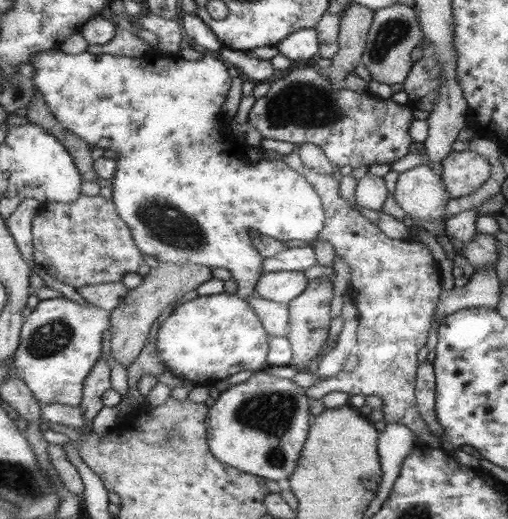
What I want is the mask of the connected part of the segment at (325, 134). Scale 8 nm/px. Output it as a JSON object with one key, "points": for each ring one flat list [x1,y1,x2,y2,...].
{"points":[[314,63,290,70,280,79,270,80,264,96,256,98,247,112,246,122,251,124,263,139,281,140,295,146,309,143,318,146,332,166,349,165,351,169,365,165,390,166,407,154,409,146,408,127,415,119,411,108,399,105,390,98,381,99,369,92,352,91,352,88,333,86,323,74,316,70]]}

